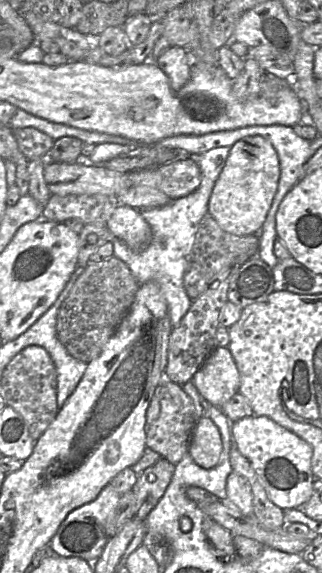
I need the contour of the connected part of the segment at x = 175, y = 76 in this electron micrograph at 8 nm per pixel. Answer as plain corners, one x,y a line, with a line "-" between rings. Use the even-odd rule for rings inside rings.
171,46
155,63
168,76
174,92
179,91
190,79
191,59
186,47

